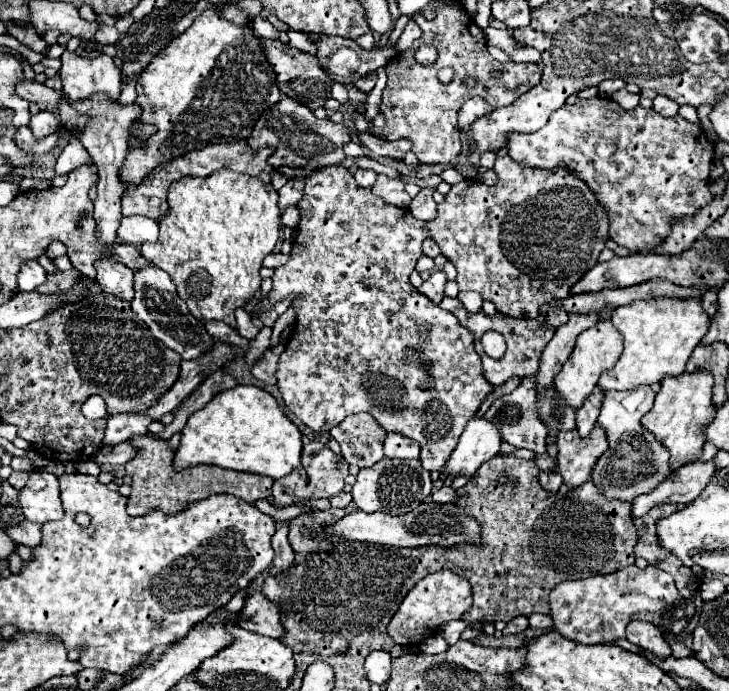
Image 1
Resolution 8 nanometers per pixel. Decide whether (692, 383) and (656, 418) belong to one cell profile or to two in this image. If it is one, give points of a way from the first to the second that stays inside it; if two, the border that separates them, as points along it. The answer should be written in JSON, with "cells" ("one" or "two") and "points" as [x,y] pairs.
{"cells":"one","points":[[677,404]]}

